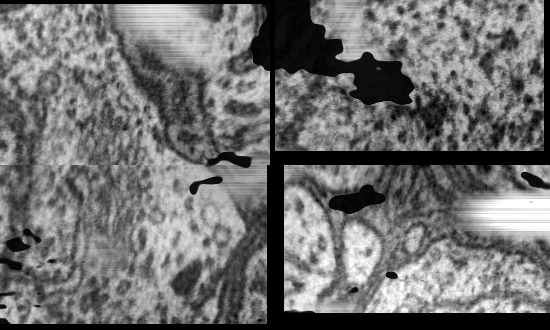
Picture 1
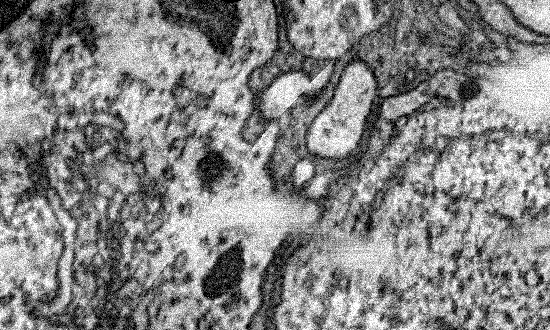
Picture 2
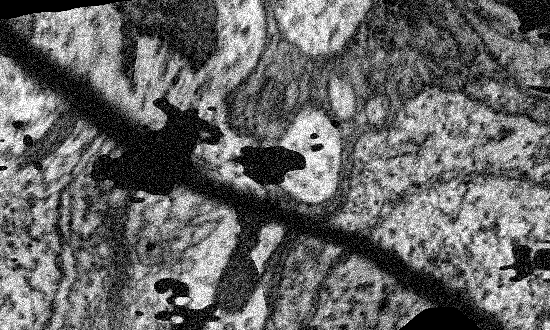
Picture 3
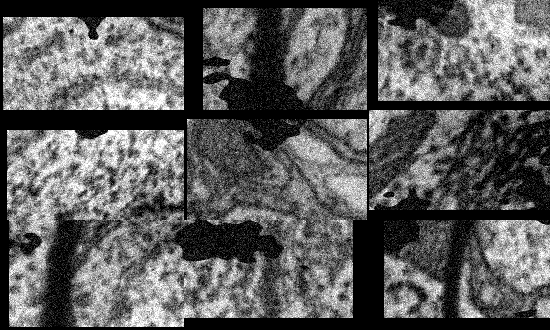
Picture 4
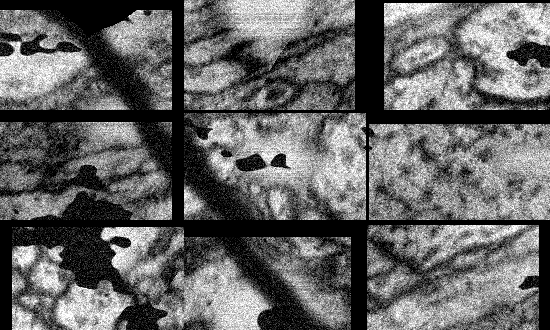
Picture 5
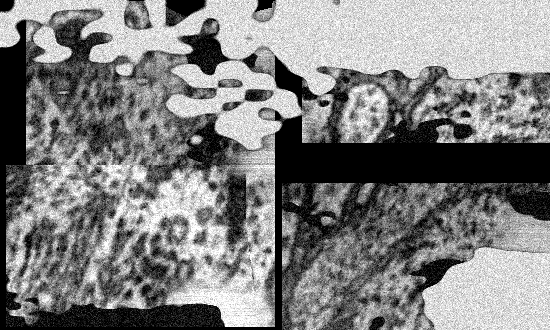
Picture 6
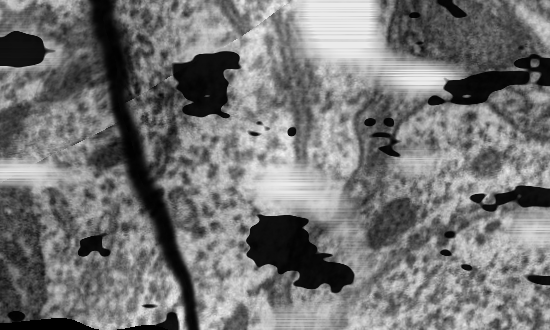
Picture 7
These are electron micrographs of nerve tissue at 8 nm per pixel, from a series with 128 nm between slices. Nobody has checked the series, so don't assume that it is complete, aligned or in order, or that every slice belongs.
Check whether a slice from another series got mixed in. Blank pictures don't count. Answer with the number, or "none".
5

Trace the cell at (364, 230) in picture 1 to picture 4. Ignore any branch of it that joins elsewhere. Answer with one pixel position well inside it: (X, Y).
(316, 43)

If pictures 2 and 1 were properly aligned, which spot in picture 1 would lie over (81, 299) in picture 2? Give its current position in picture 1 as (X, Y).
(81, 278)

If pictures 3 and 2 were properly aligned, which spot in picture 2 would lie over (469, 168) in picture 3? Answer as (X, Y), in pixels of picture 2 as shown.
(495, 137)

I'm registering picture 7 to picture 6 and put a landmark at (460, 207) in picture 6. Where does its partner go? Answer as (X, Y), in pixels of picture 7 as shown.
(465, 206)

